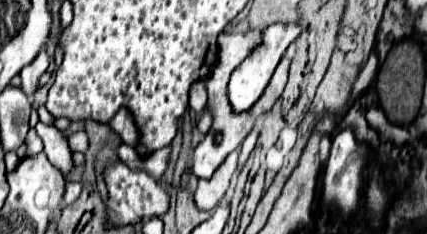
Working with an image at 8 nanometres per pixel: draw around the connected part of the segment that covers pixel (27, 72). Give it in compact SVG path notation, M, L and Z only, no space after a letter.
M42 50L32 64L22 68L20 78L22 78L22 90L26 92L26 96L32 96L36 92L38 82L42 78L42 74L46 72L46 68L48 68L48 54L46 54L46 50Z

